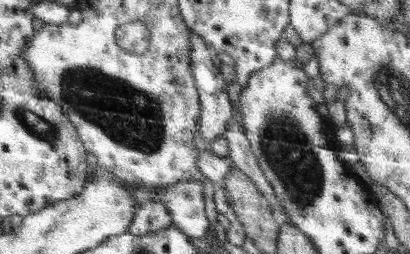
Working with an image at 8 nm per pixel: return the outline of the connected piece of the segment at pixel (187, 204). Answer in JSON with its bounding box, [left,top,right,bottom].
[133,180,210,238]

